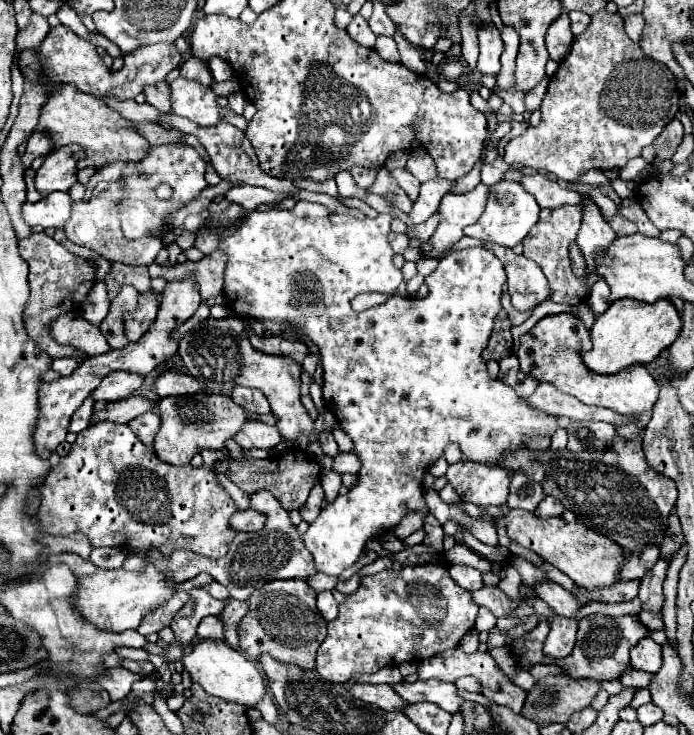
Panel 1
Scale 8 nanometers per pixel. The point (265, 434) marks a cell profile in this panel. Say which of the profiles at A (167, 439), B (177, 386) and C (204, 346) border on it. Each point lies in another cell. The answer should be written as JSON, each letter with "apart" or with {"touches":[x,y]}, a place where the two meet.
{"A":{"touches":[240,428]},"B":"apart","C":{"touches":[278,432]}}

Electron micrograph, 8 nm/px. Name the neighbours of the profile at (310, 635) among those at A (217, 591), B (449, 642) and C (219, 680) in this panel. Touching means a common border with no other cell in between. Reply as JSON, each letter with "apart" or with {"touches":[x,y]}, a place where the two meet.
{"A":"apart","B":{"touches":[320,645]},"C":{"touches":[246,655]}}

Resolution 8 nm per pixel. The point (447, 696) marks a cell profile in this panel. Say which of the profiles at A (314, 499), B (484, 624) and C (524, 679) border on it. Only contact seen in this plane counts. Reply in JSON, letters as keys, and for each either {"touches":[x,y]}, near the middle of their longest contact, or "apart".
{"A":"apart","B":"apart","C":"apart"}

